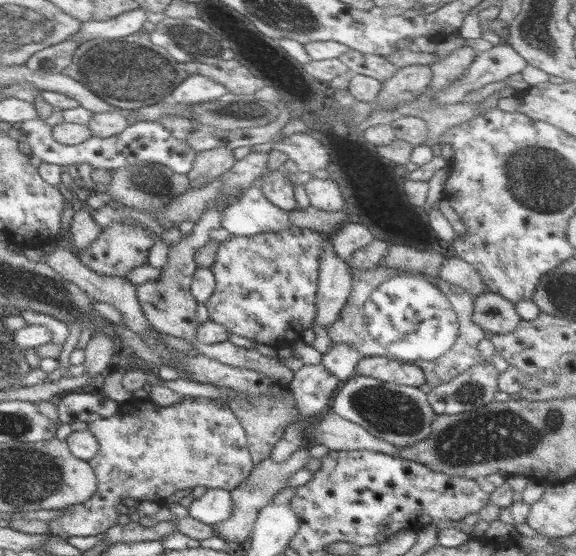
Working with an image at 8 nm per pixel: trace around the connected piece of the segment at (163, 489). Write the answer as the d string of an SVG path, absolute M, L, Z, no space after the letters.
M132 396L119 403L112 416L87 423L87 432L94 436L98 444L98 451L88 461L96 477L96 490L88 500L62 508L57 518L44 522L48 525L48 534L54 537L67 539L70 536L96 536L106 532L116 524L116 505L139 501L163 504L177 490L192 489L194 486L230 491L245 481L253 469L244 429L220 399L186 396L178 403L160 407L148 397L140 399Z

